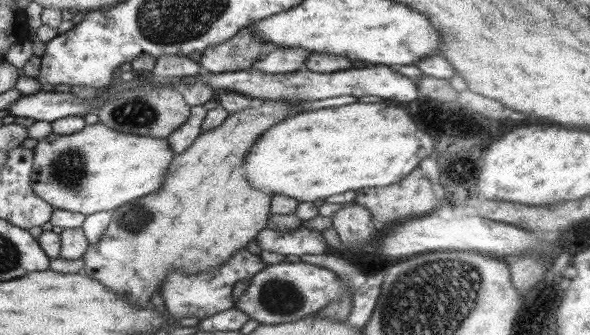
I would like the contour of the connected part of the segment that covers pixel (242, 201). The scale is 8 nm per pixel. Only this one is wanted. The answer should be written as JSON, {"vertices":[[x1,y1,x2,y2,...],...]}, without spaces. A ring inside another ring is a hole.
{"vertices":[[256,97,246,109,229,114,220,126,200,134,192,146,172,158,163,186,156,194,138,198,136,202,130,202,113,212,108,229,100,236,97,244,90,244,83,255,82,274,100,280,110,290,130,294,130,298,134,298,138,304,148,304,150,296,160,288,160,282,168,270,186,269,190,273,198,273,214,269,236,252,246,249,250,240,254,240,262,229,267,228,272,214,273,196,249,184,247,173,244,172,244,158,258,142,258,138,270,130,270,126,292,116,294,104,296,101]]}

